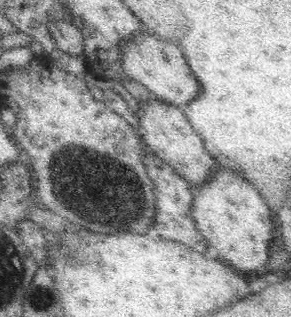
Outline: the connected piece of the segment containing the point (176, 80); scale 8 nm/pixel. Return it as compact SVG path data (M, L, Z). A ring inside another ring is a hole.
M143 28L125 41L121 47L123 70L132 85L144 91L147 96L175 106L187 104L190 100L197 98L201 92L198 80L192 73L190 64L186 62L184 52L173 43L158 39L156 35L152 35L152 31L146 33L146 29Z

